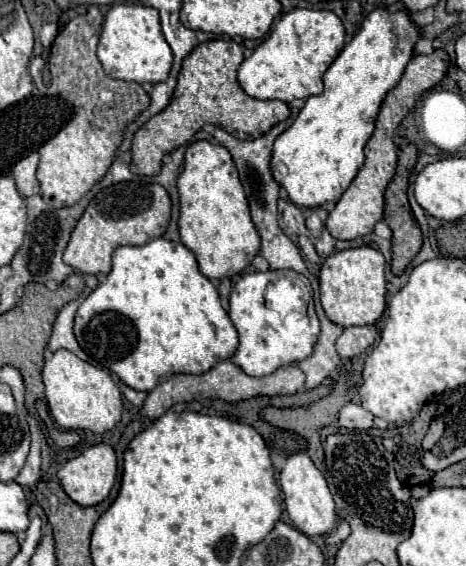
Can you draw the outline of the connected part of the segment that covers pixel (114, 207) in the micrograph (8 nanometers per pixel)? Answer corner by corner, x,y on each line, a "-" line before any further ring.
119,182
109,188
103,188
87,204
75,230
71,232
63,262
83,274
107,274
111,270
111,252
117,246
143,246
151,242
167,230
169,216
171,198
159,184

